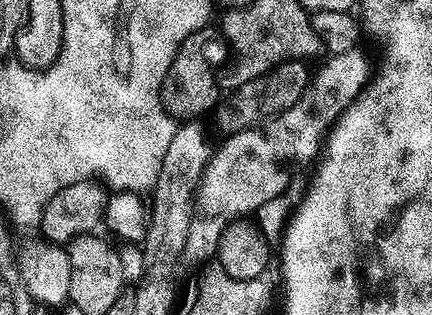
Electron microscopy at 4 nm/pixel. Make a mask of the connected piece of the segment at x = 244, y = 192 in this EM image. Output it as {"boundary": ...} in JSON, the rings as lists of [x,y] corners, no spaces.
{"boundary":[[[354,49],[342,55],[328,56],[323,67],[314,72],[312,81],[308,89],[302,93],[301,99],[289,107],[288,111],[270,117],[258,126],[232,132],[231,137],[225,140],[220,148],[218,146],[212,152],[210,162],[206,165],[206,171],[202,175],[202,183],[196,193],[196,216],[190,223],[189,236],[186,240],[188,256],[211,256],[212,258],[218,252],[223,233],[232,222],[258,212],[265,203],[282,196],[287,191],[285,189],[291,179],[289,169],[293,161],[299,160],[305,163],[315,158],[318,151],[320,154],[331,126],[348,106],[354,104],[356,98],[369,83],[371,77],[369,63],[362,53],[362,50]]]}

